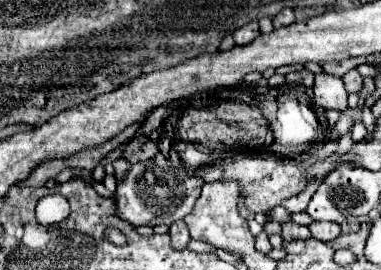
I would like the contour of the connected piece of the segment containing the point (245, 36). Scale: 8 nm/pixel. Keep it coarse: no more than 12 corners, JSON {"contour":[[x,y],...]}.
{"contour":[[258,21],[234,31],[236,45],[246,45],[260,35]]}

